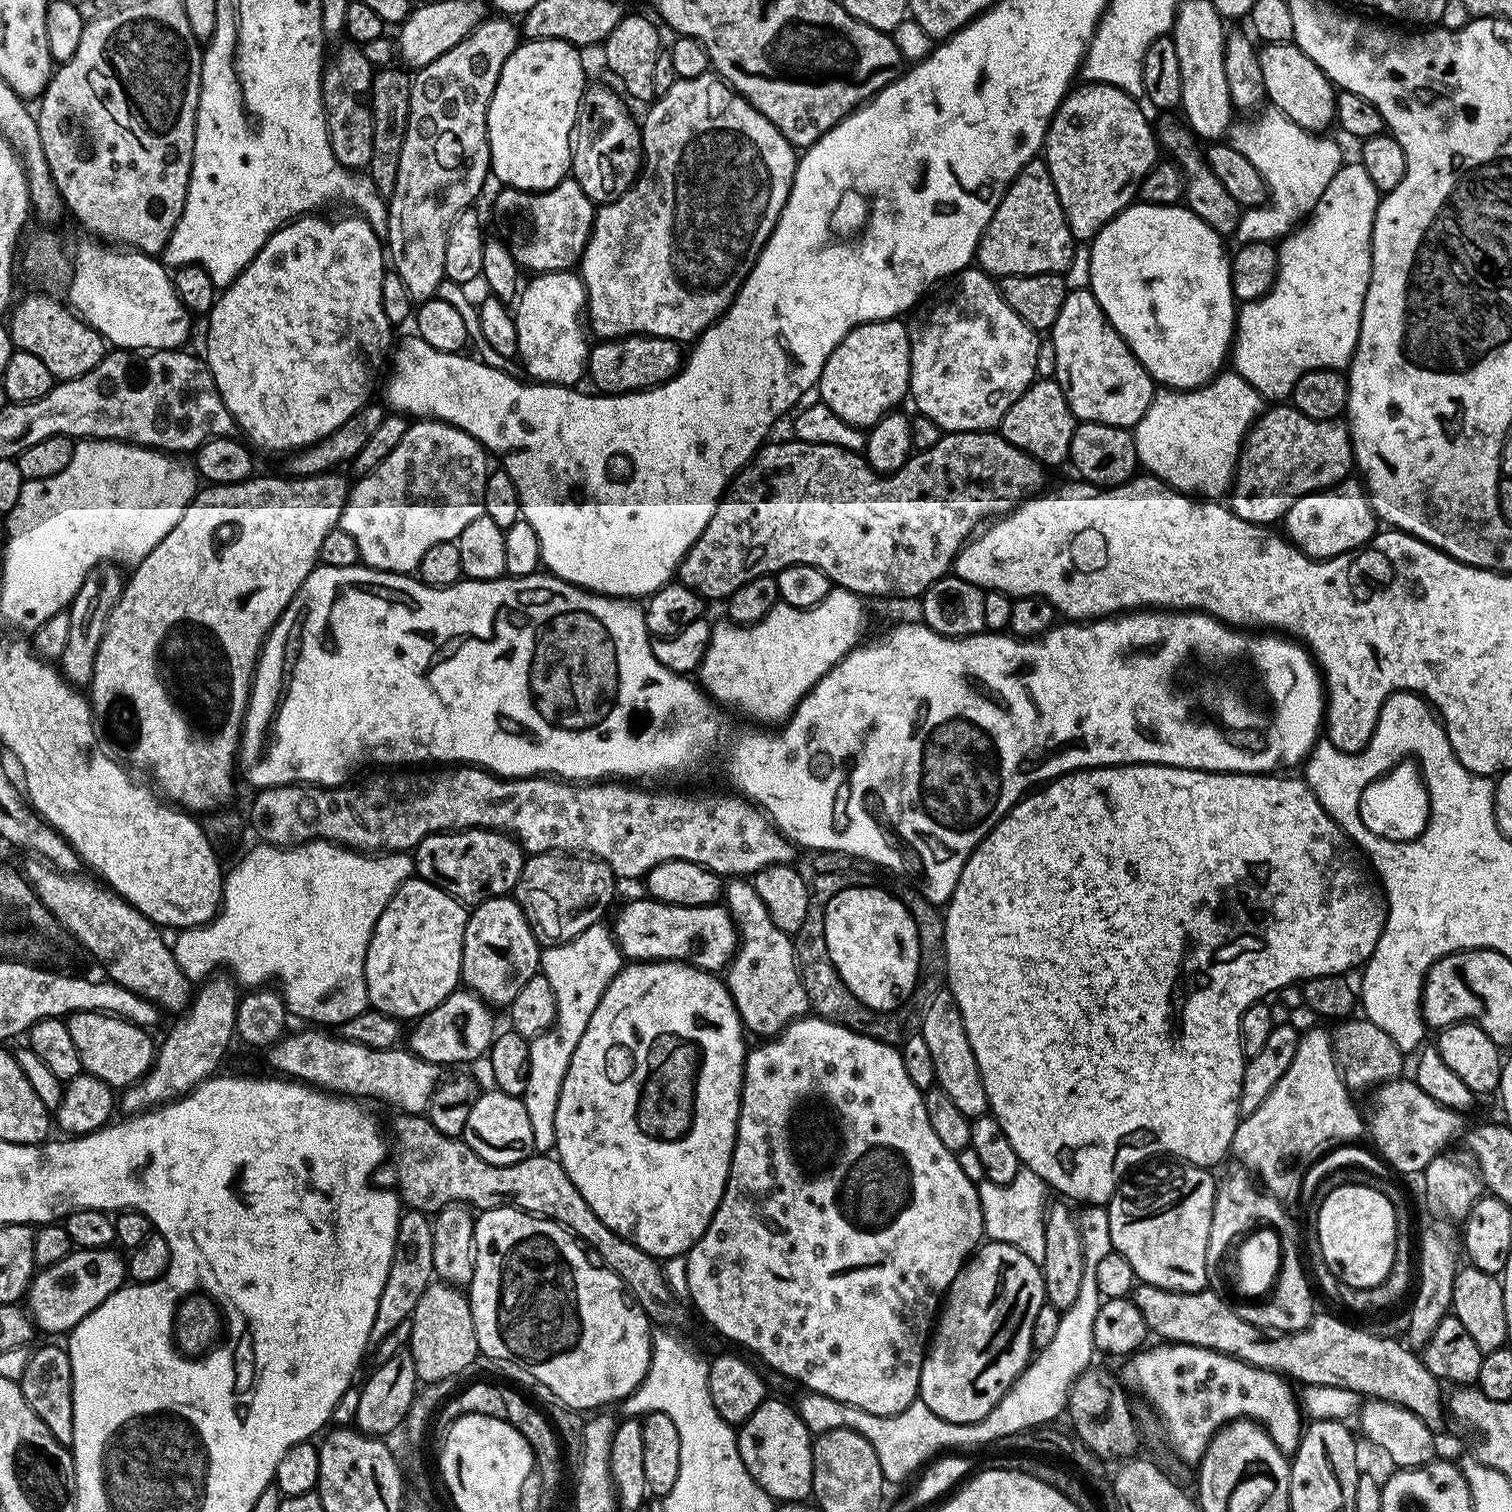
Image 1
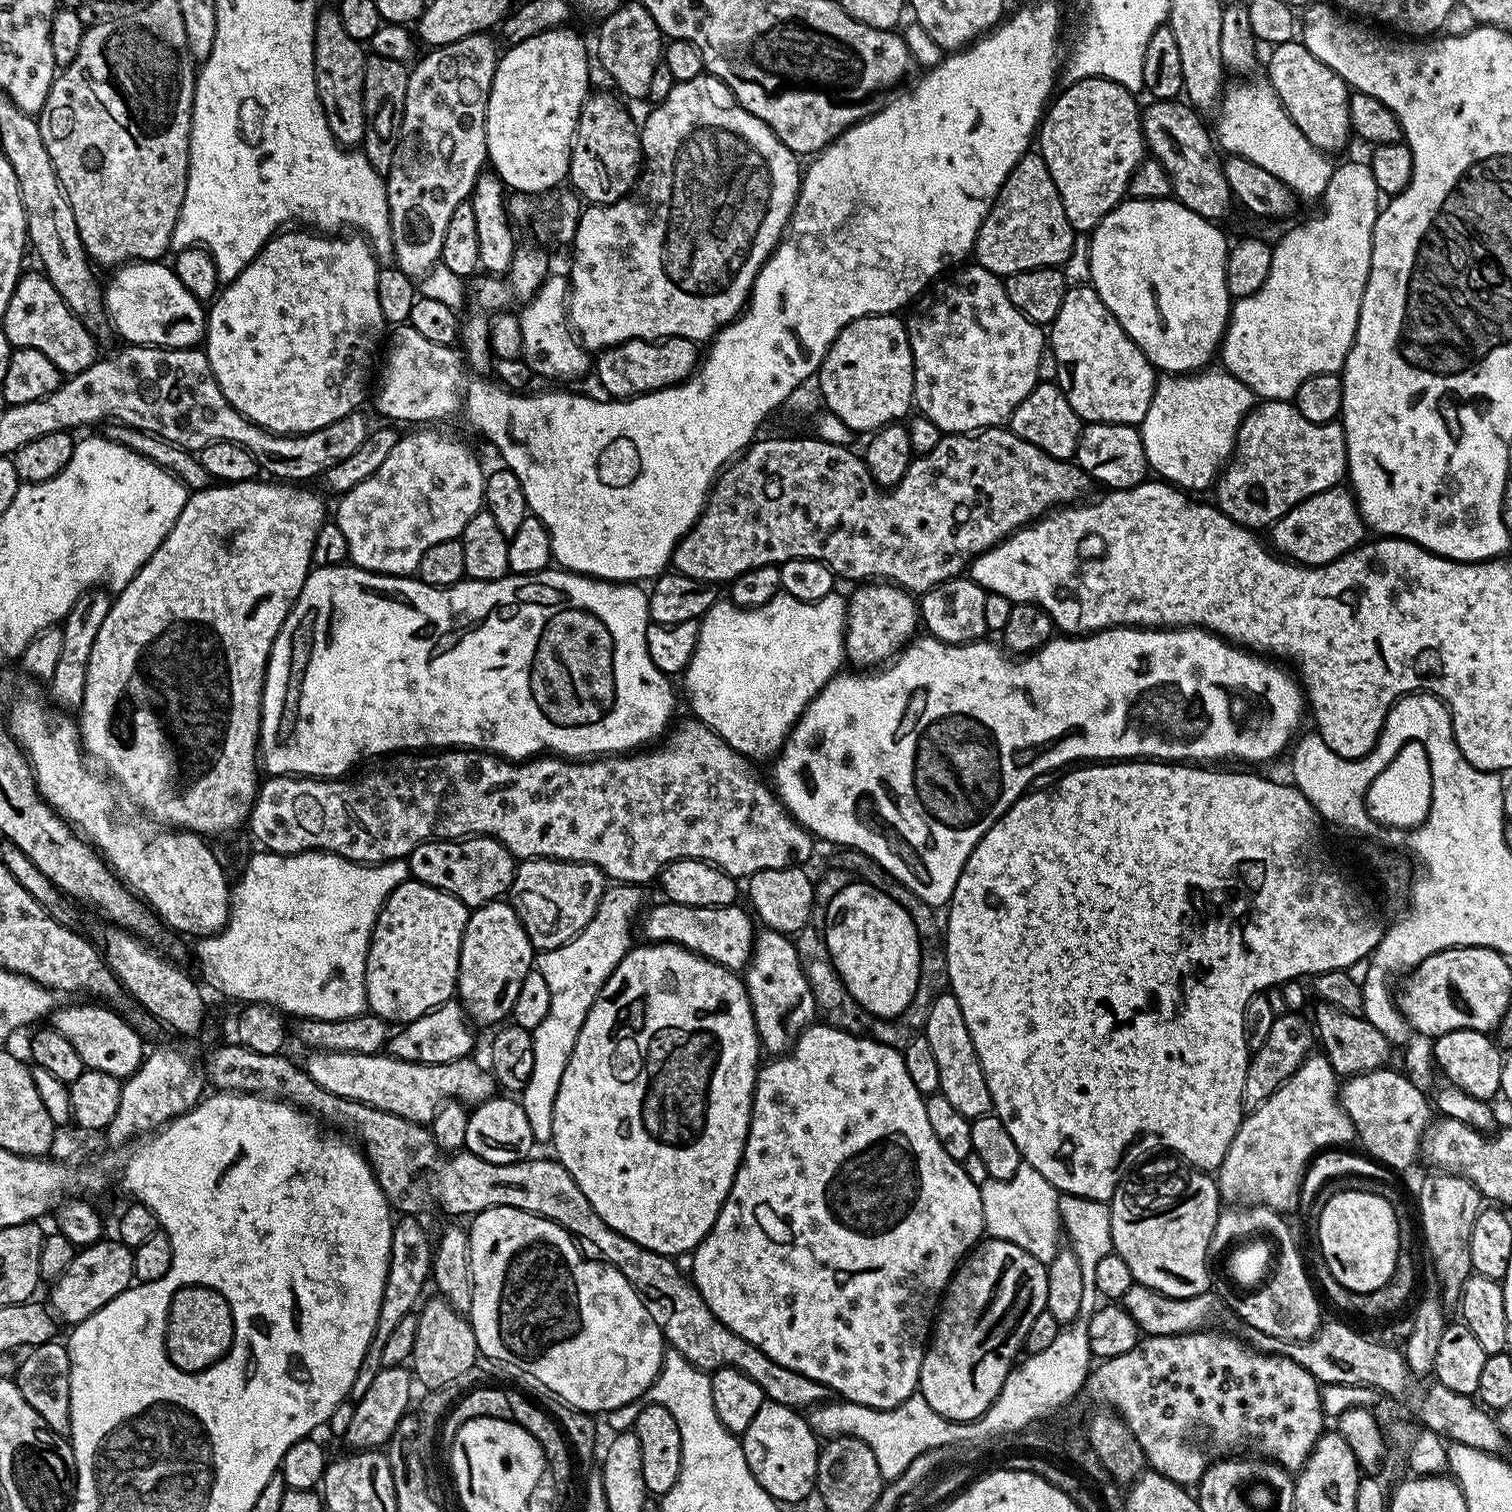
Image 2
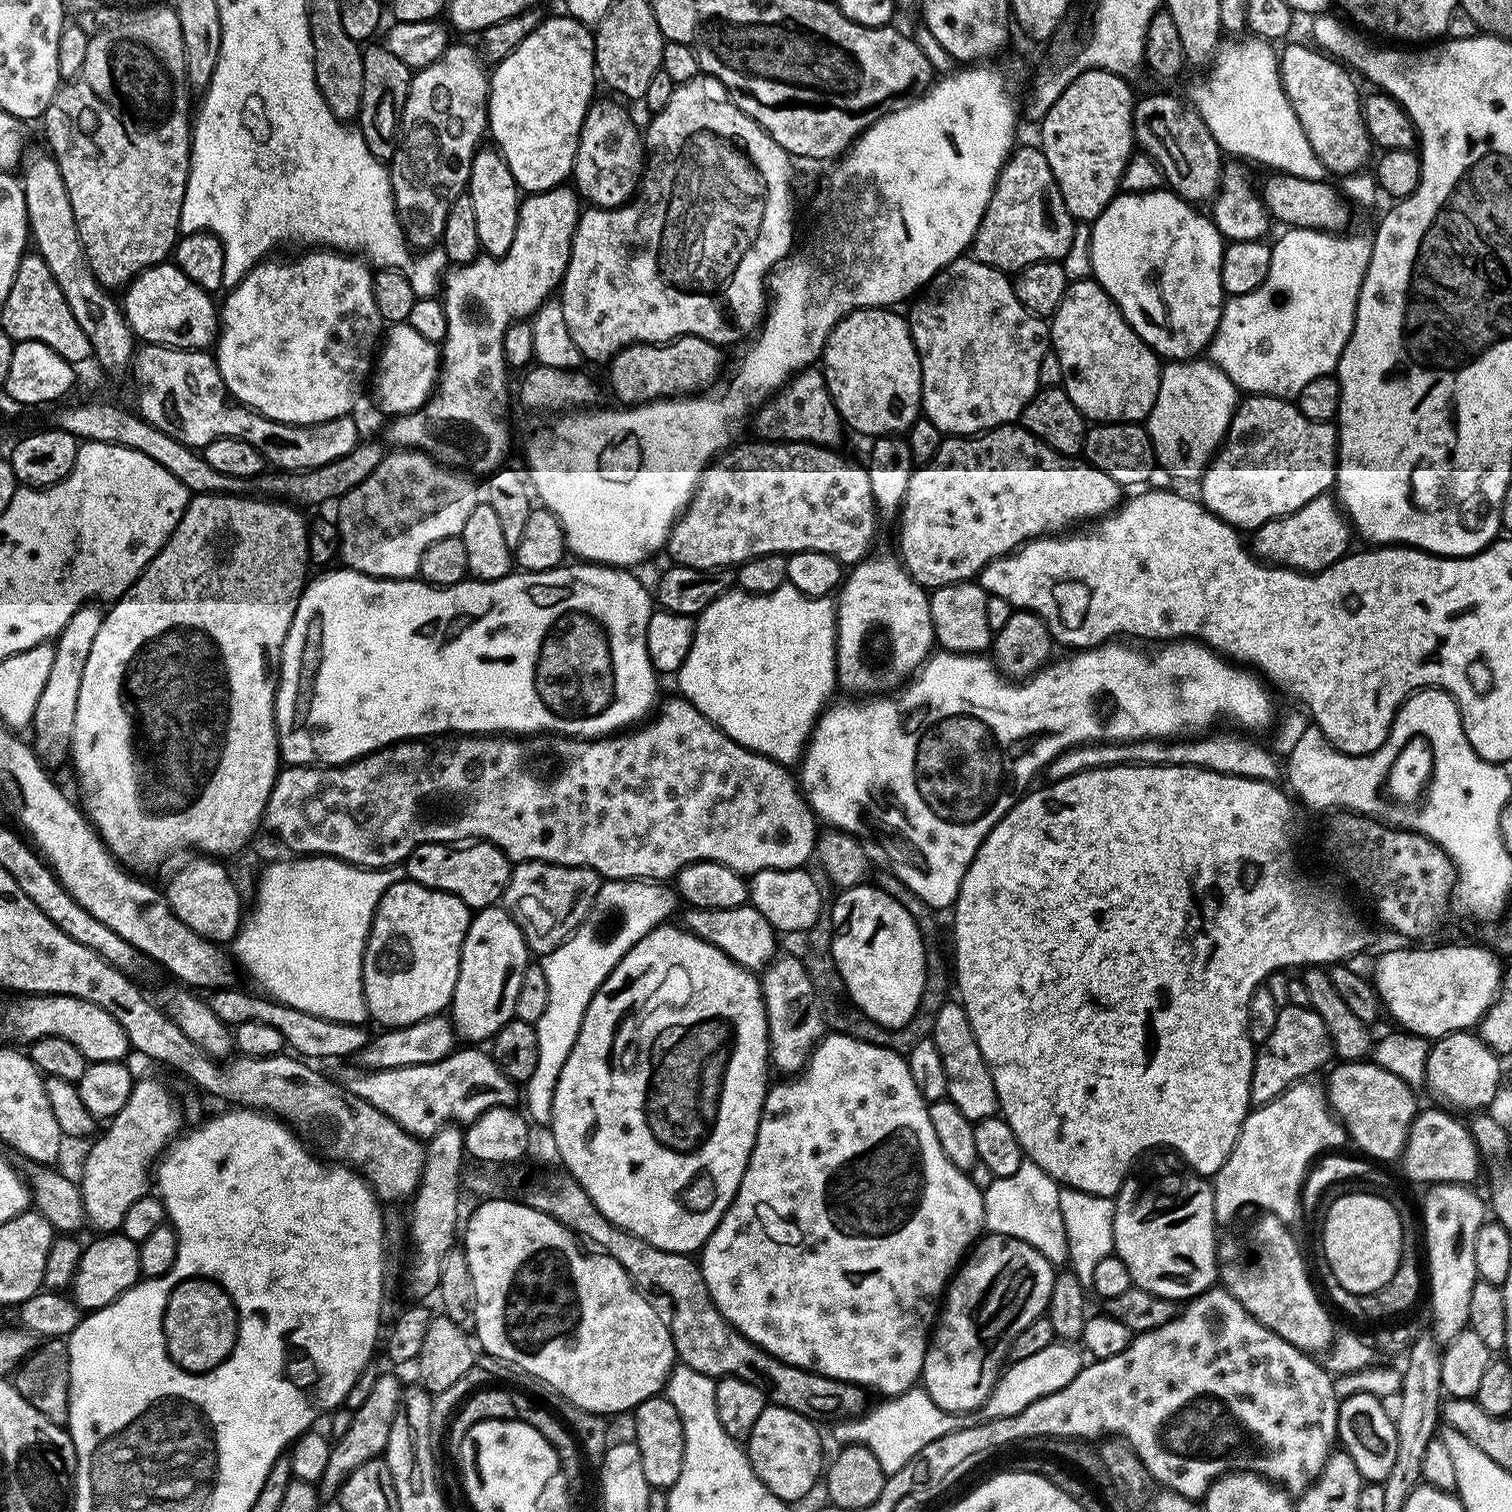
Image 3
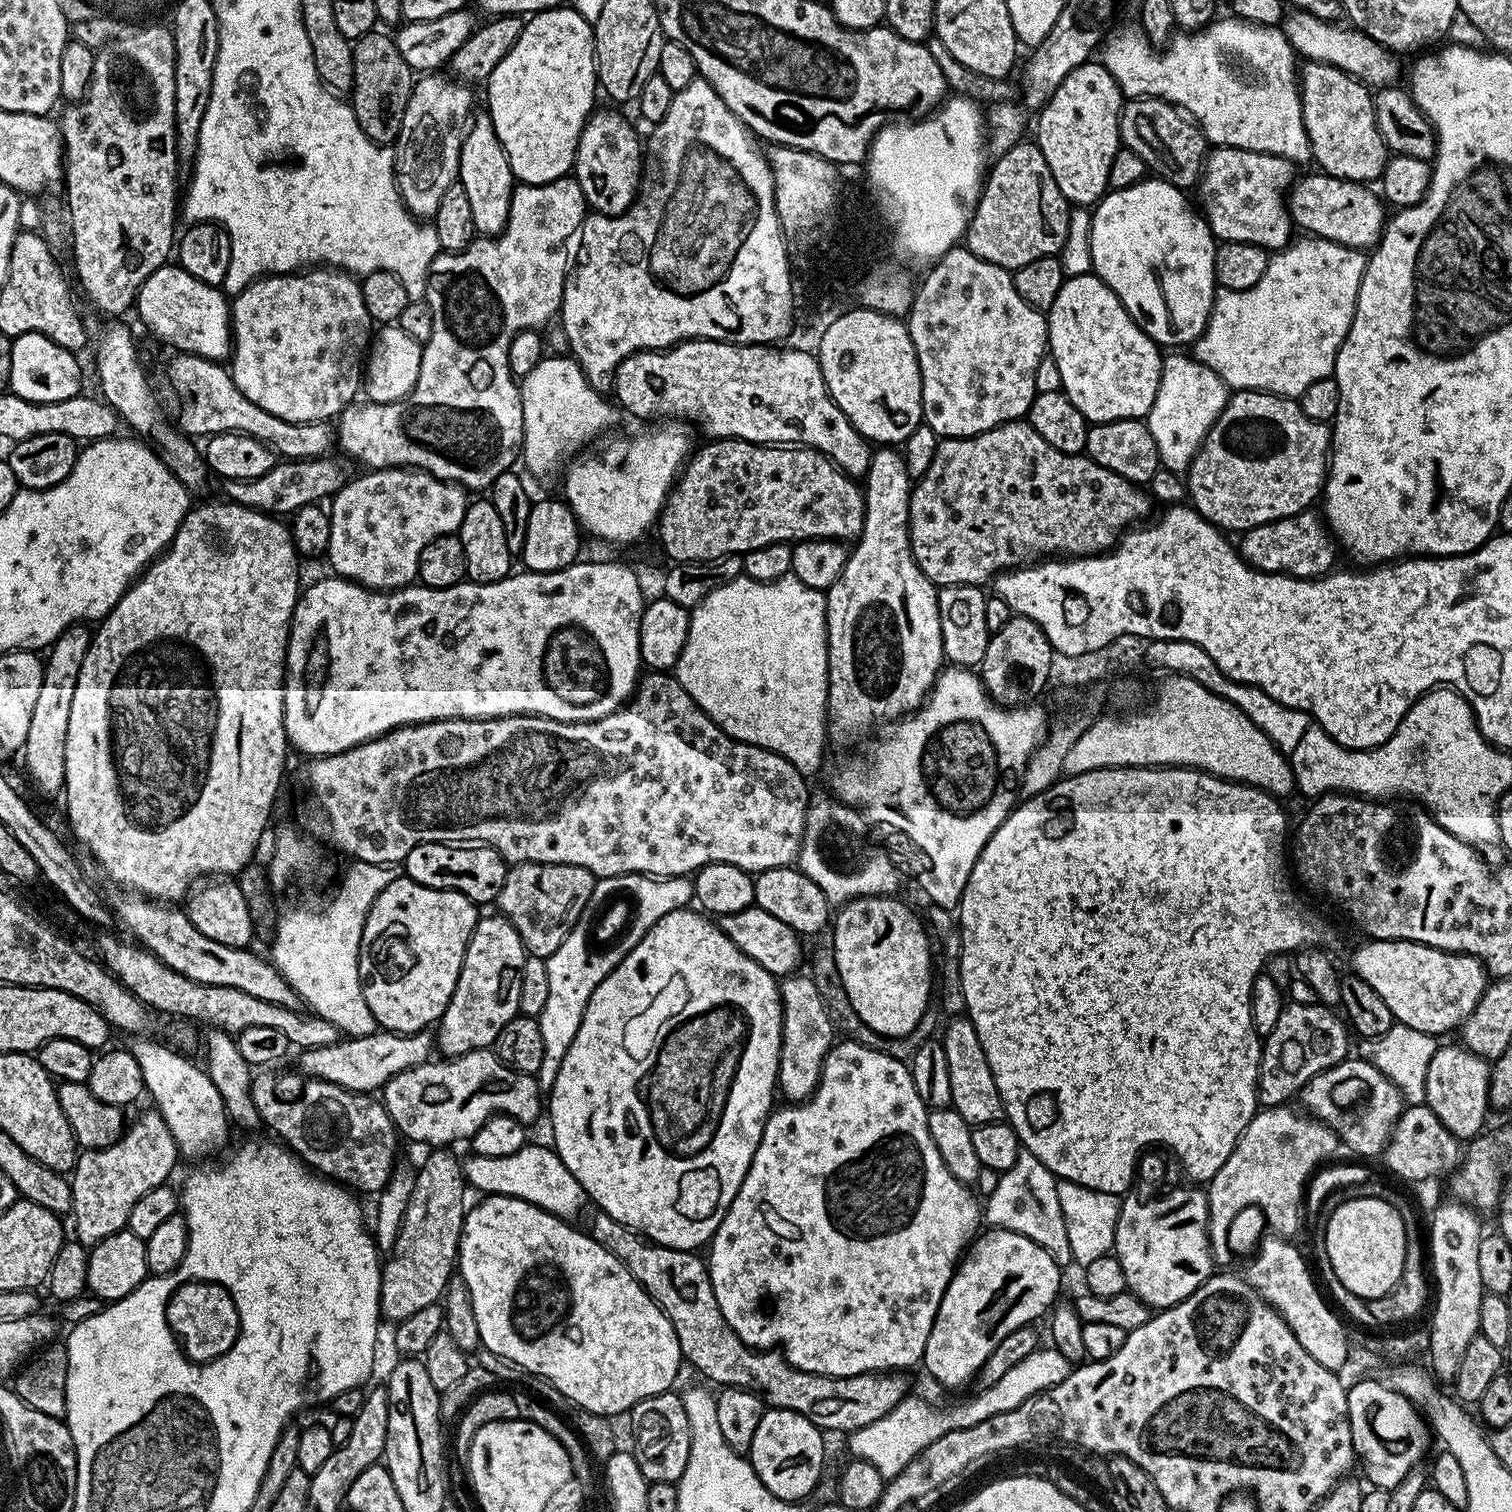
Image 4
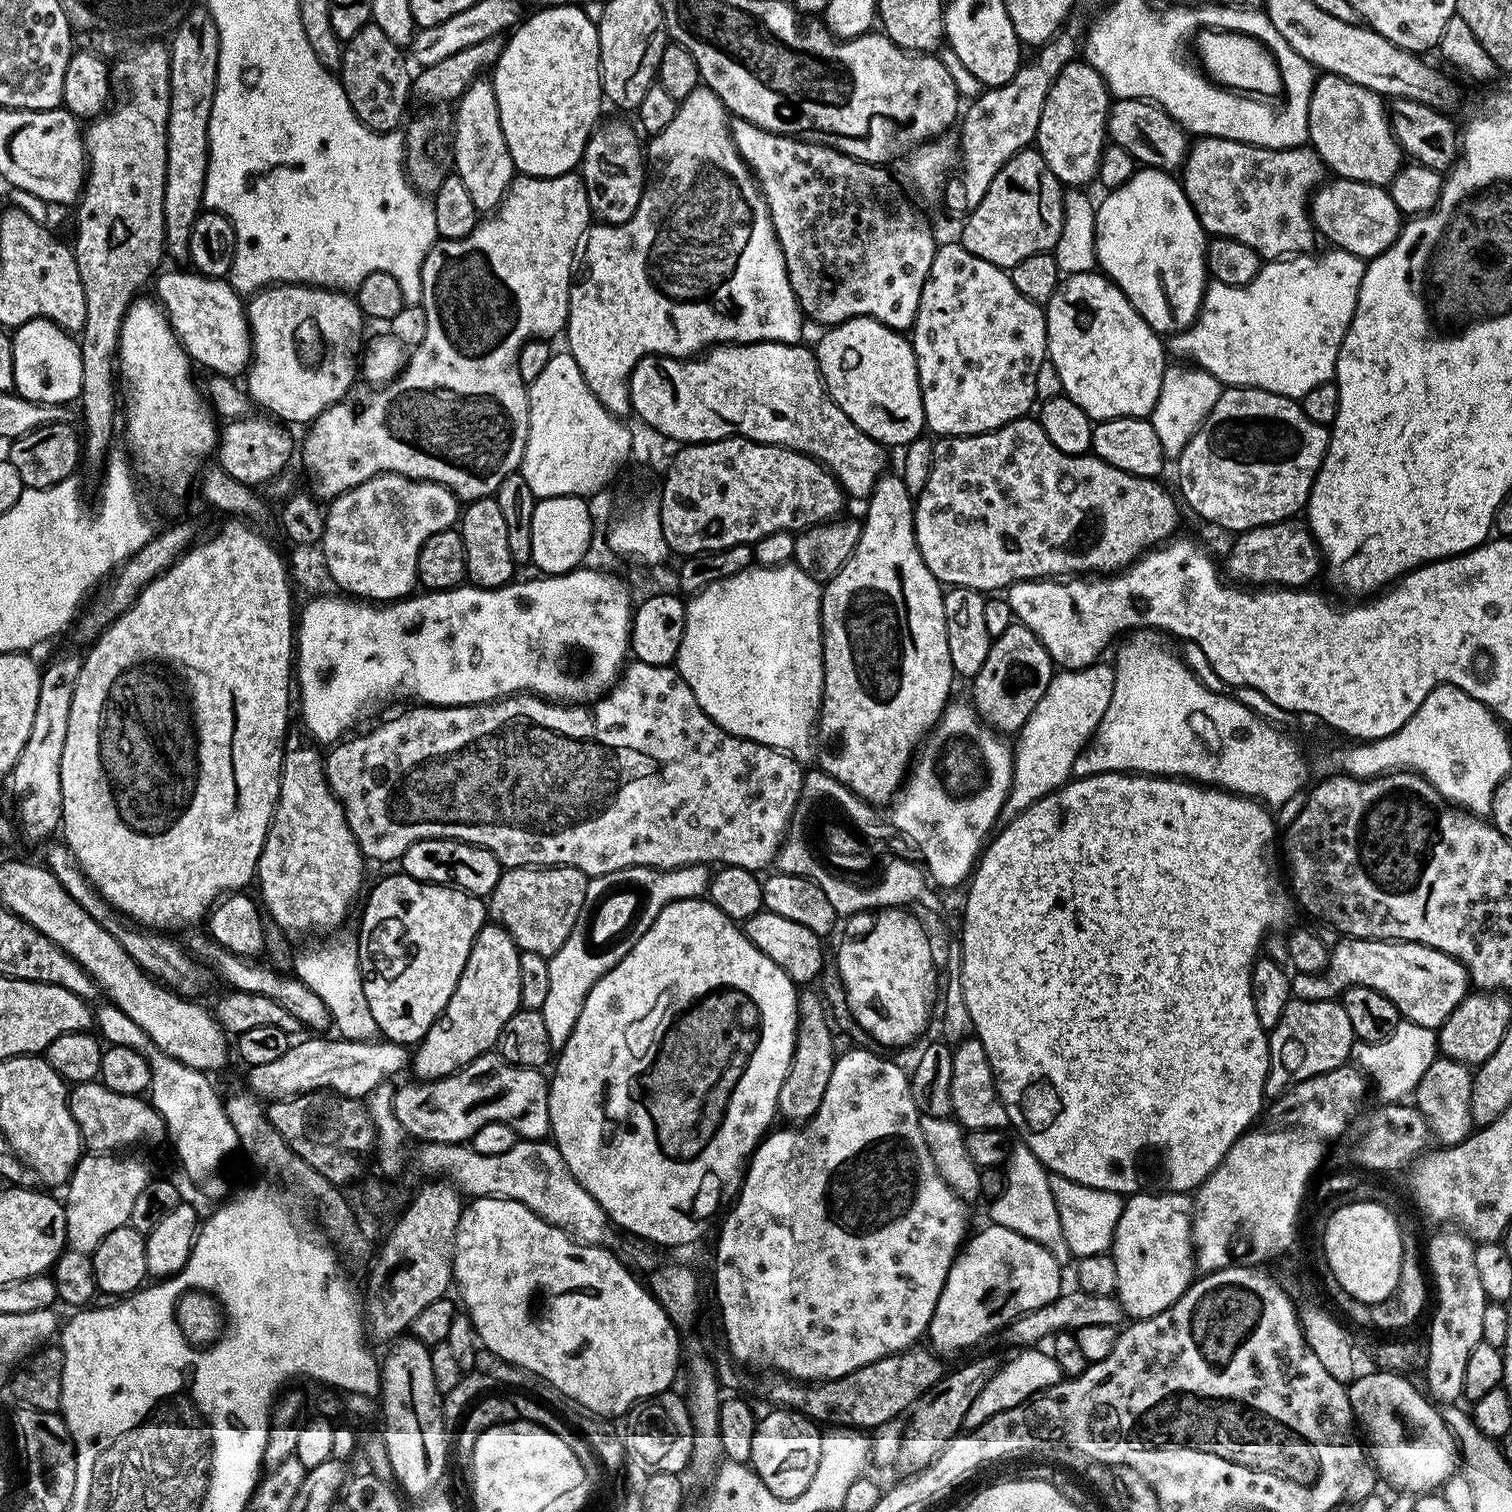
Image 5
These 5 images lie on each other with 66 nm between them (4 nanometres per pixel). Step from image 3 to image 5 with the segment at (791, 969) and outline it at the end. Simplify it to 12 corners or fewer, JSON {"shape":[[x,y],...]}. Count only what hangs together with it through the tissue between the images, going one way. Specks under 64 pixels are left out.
{"shape":[[801,991],[796,1045],[779,1115],[807,1122],[822,1098],[838,1048],[826,1005]]}

